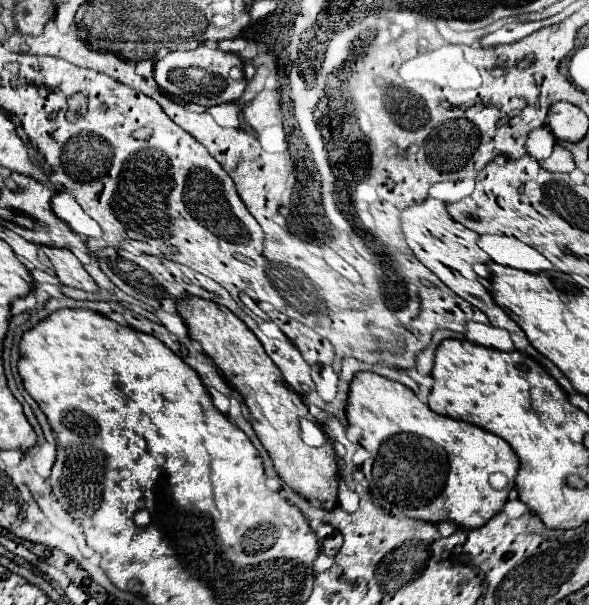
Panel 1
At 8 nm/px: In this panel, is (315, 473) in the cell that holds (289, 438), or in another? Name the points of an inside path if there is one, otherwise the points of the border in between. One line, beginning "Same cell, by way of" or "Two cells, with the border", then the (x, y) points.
Same cell, by way of (298, 459)

